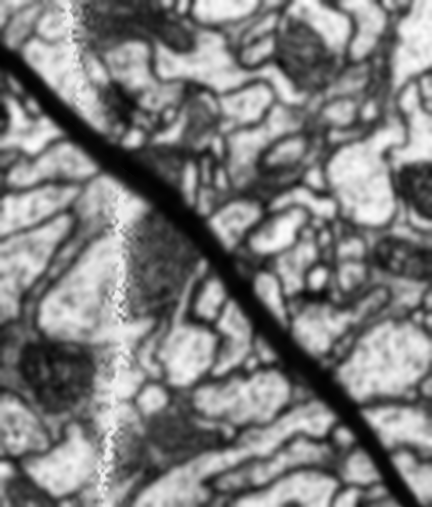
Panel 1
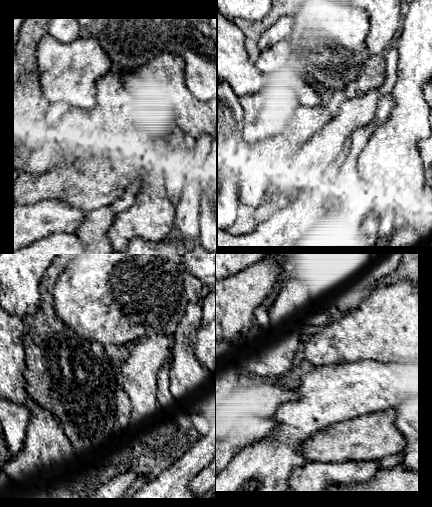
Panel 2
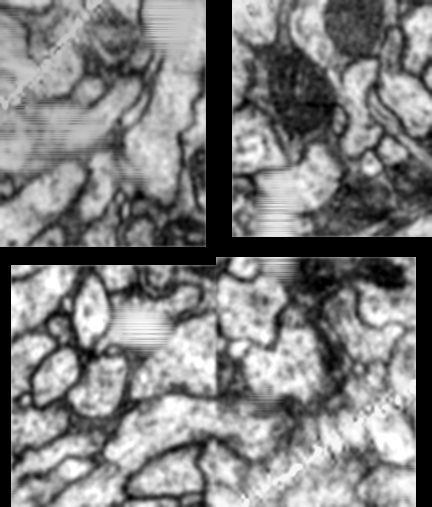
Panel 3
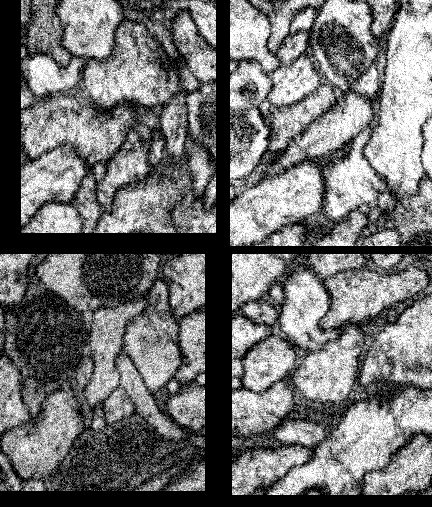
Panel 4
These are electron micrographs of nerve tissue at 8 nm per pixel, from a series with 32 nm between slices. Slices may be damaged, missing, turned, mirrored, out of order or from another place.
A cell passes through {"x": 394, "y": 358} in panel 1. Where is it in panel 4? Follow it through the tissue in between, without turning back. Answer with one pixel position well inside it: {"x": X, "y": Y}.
{"x": 429, "y": 342}

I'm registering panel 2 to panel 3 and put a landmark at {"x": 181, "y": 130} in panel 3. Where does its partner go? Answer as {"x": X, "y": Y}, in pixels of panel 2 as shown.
{"x": 421, "y": 142}

